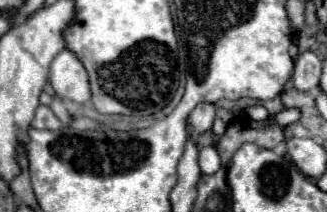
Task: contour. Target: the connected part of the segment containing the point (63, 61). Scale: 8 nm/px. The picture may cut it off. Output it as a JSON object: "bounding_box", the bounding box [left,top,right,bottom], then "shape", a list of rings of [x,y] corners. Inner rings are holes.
{"bounding_box":[49,49,91,103],"shape":[[[63,49],[53,59],[49,81],[55,93],[63,99],[69,99],[75,103],[87,103],[91,99],[87,71],[69,49]]]}

